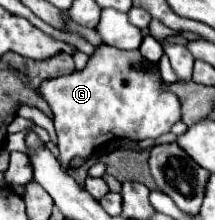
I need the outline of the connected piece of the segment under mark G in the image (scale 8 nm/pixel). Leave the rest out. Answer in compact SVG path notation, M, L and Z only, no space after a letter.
M97 46L95 52L89 56L83 70L75 70L67 76L47 78L37 88L37 94L49 104L53 114L53 124L57 132L57 148L59 148L59 162L61 166L69 166L71 158L83 156L87 158L91 152L101 150L105 144L111 146L111 140L119 138L159 138L161 134L169 132L175 122L181 120L181 102L171 90L163 90L161 72L151 64L147 58L139 54L139 50L119 50L113 46Z

